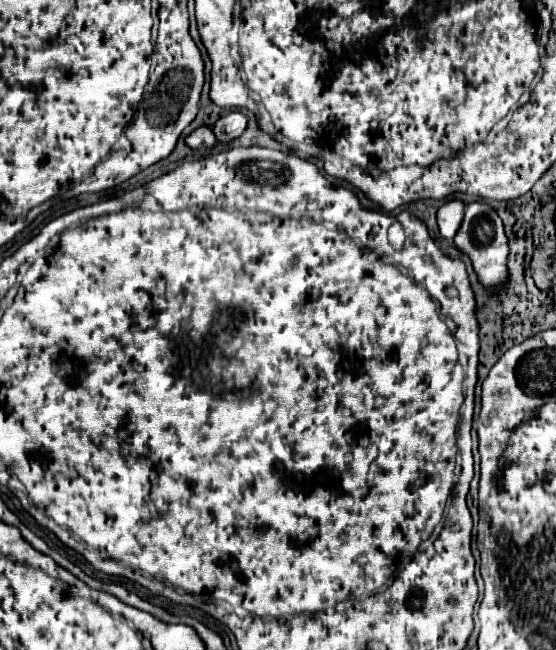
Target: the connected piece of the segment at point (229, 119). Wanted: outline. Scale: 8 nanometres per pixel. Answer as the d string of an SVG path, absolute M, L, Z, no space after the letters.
M229 112L227 116L223 116L223 118L219 118L215 122L215 126L213 126L215 138L219 142L225 142L225 144L233 142L235 138L239 138L245 132L247 122L249 120L247 120L245 114L241 114L241 112Z

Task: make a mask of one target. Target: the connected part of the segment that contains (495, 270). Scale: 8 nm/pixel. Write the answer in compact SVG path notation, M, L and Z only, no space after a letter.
M473 202L467 206L465 210L465 218L463 224L455 236L455 244L461 252L465 252L471 262L473 268L479 276L479 282L491 290L495 288L499 282L507 280L507 254L509 254L509 246L507 246L507 236L503 232L503 222L499 216L495 216L495 212L491 210L489 204L485 202Z

